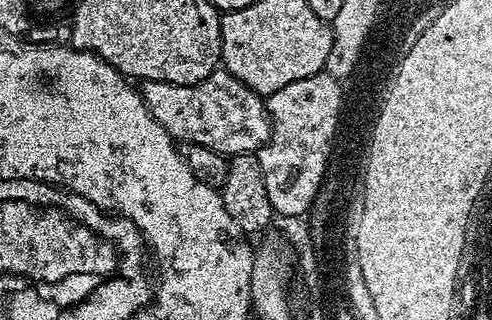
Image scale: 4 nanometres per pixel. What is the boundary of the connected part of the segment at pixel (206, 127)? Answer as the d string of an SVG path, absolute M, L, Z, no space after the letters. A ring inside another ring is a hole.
M225 68L215 69L208 79L204 79L195 85L177 85L176 83L164 83L163 81L143 81L140 92L148 111L168 131L175 142L184 145L199 145L200 147L212 147L212 151L233 158L239 153L257 154L258 150L266 144L270 137L270 113L266 110L263 94L252 91L240 79L236 79Z

